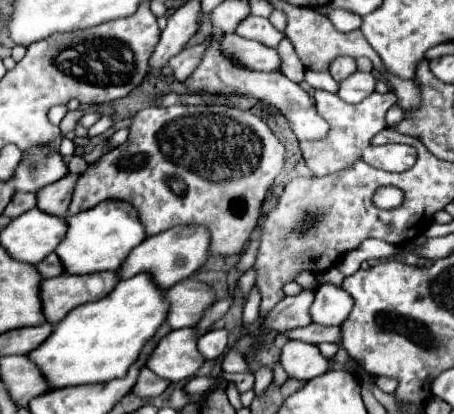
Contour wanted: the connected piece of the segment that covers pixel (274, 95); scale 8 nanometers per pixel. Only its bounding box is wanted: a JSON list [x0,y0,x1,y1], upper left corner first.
[182,32,328,140]

